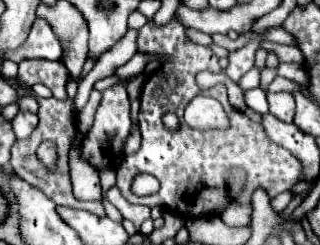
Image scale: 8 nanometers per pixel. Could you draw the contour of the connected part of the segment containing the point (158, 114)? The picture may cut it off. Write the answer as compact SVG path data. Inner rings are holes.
M174 16L168 24L156 26L154 20L148 20L138 30L138 50L150 52L160 56L164 62L162 66L148 78L148 82L142 88L142 104L140 104L140 130L142 130L142 146L136 154L124 158L124 162L118 168L118 188L122 196L130 204L144 204L144 206L158 206L166 208L170 212L176 212L184 218L204 218L204 216L216 216L218 212L224 212L226 206L232 202L248 206L252 200L252 194L256 188L264 188L270 198L278 196L284 190L290 190L294 184L302 180L302 164L300 160L294 160L294 156L284 150L282 146L276 146L270 142L262 130L262 124L252 122L244 112L238 112L230 106L226 86L218 84L210 90L200 90L196 86L196 72L212 70L220 72L218 58L214 52L206 46L200 46L192 42L186 34L188 26L184 26L178 16ZM198 94L212 96L222 102L228 118L230 128L228 130L192 130L184 124L184 106ZM174 112L180 120L180 126L176 132L170 132L162 118L164 114ZM242 168L246 172L242 190L238 196L232 196L228 190L230 170ZM136 174L152 174L160 182L160 190L152 196L134 196L130 192L130 182Z

